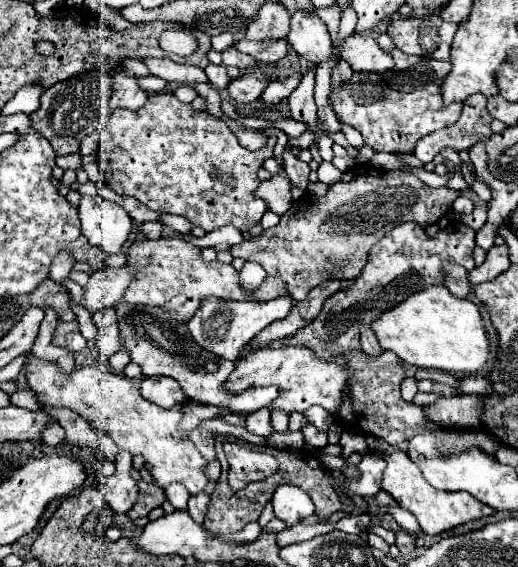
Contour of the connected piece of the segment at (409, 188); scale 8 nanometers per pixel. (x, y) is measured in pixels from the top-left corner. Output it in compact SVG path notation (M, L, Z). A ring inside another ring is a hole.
M353 166L347 172L343 172L341 182L329 186L327 194L317 198L315 194L305 194L299 200L291 204L291 208L281 216L281 222L275 228L265 230L259 238L245 240L237 246L231 246L229 252L233 258L243 258L245 262L257 262L265 268L269 276L281 276L285 282L285 290L295 296L295 300L305 300L307 292L317 286L319 282L333 278L357 278L363 270L371 246L381 240L387 232L391 232L401 222L417 222L423 228L437 224L439 218L443 218L449 210L453 200L459 196L459 190L449 190L447 186L441 188L429 188L425 186L417 176L405 172L405 170L381 170L373 166ZM331 262L341 264L339 268L331 270Z

